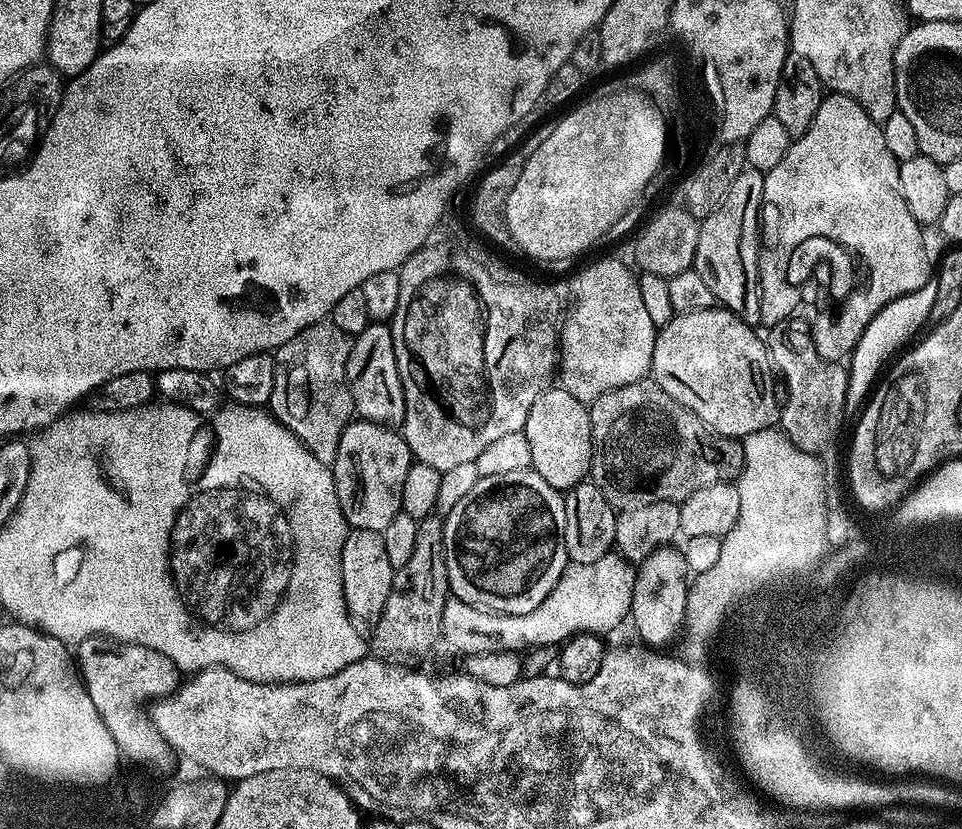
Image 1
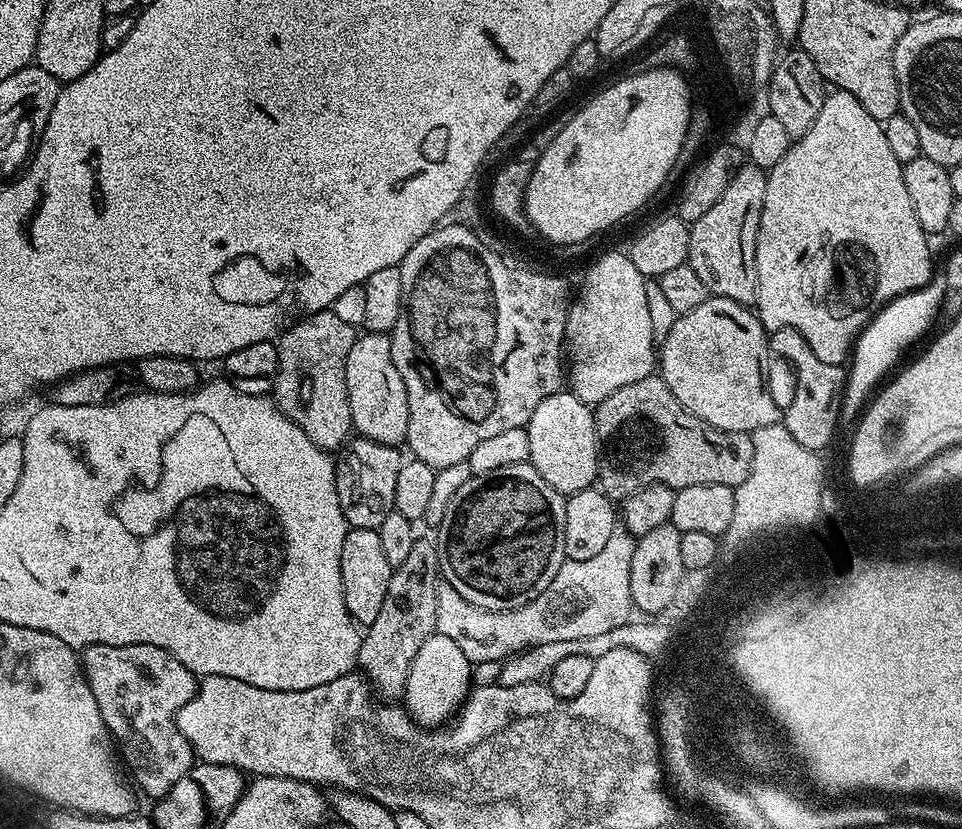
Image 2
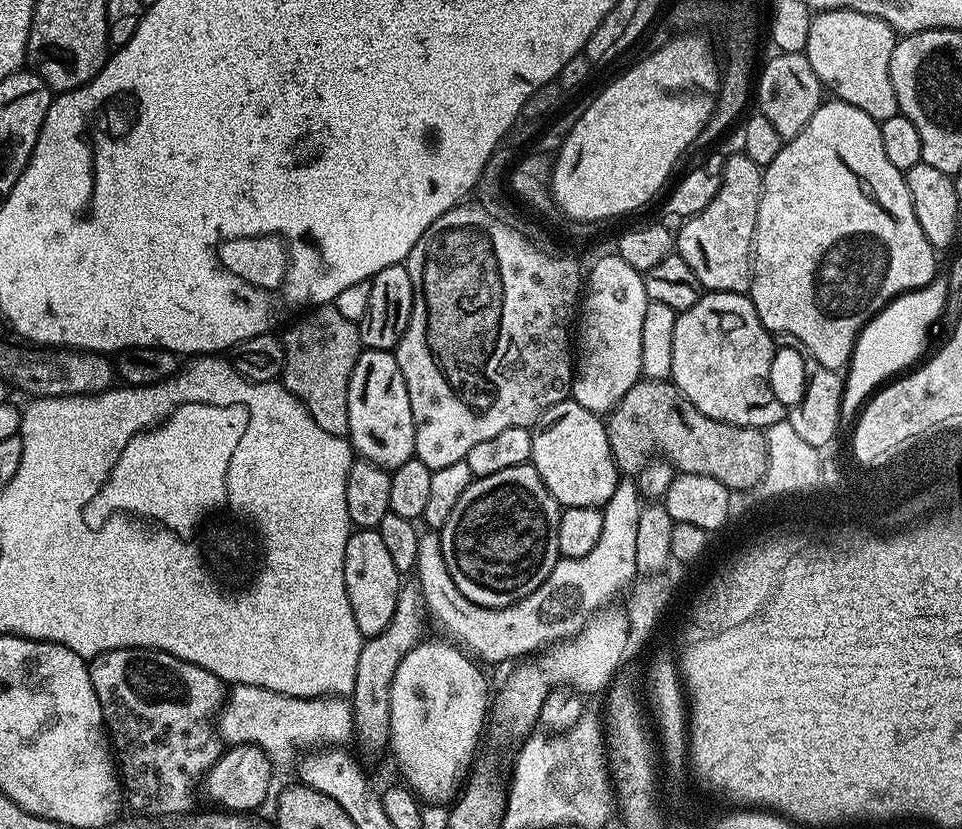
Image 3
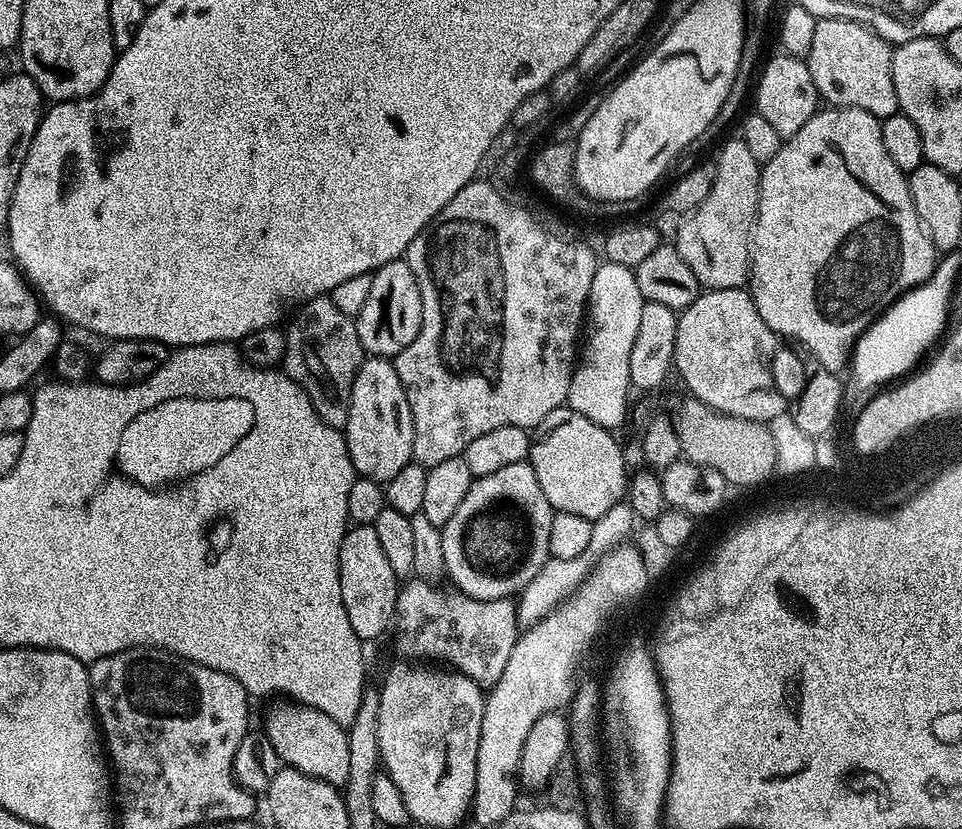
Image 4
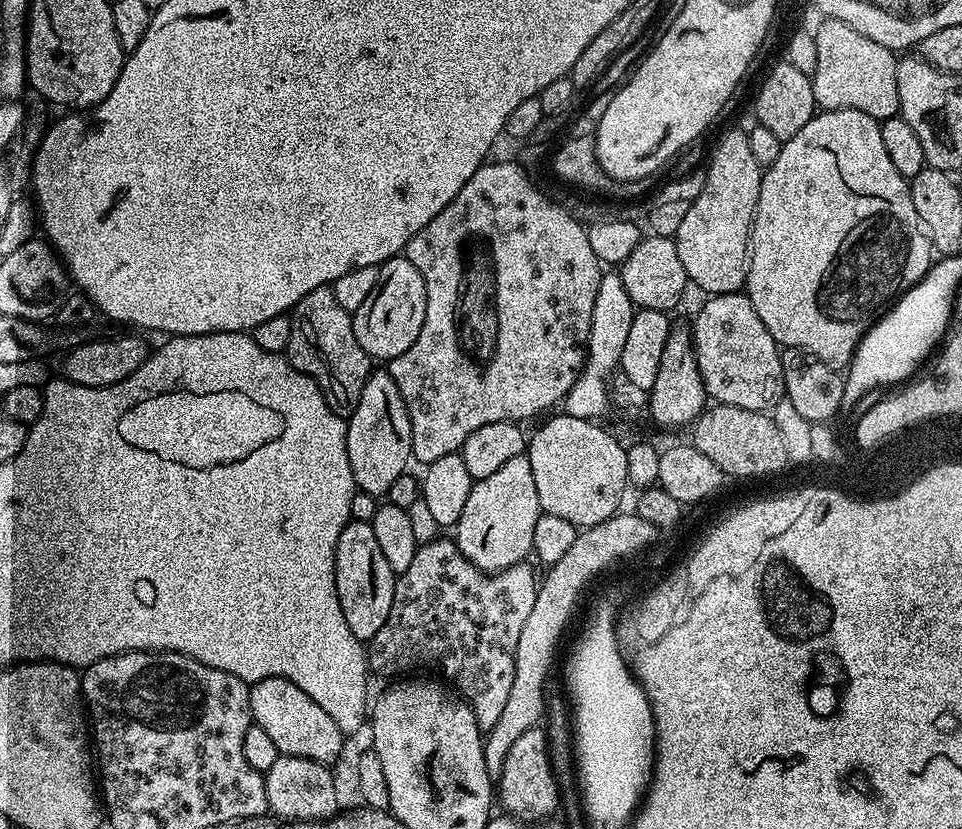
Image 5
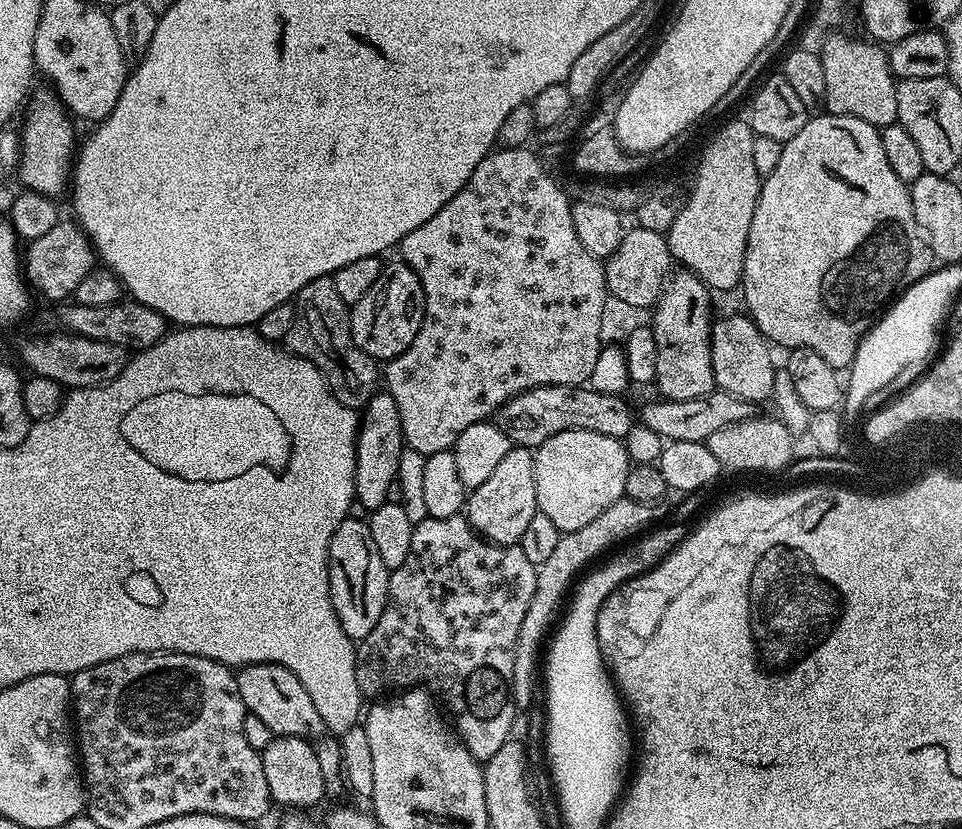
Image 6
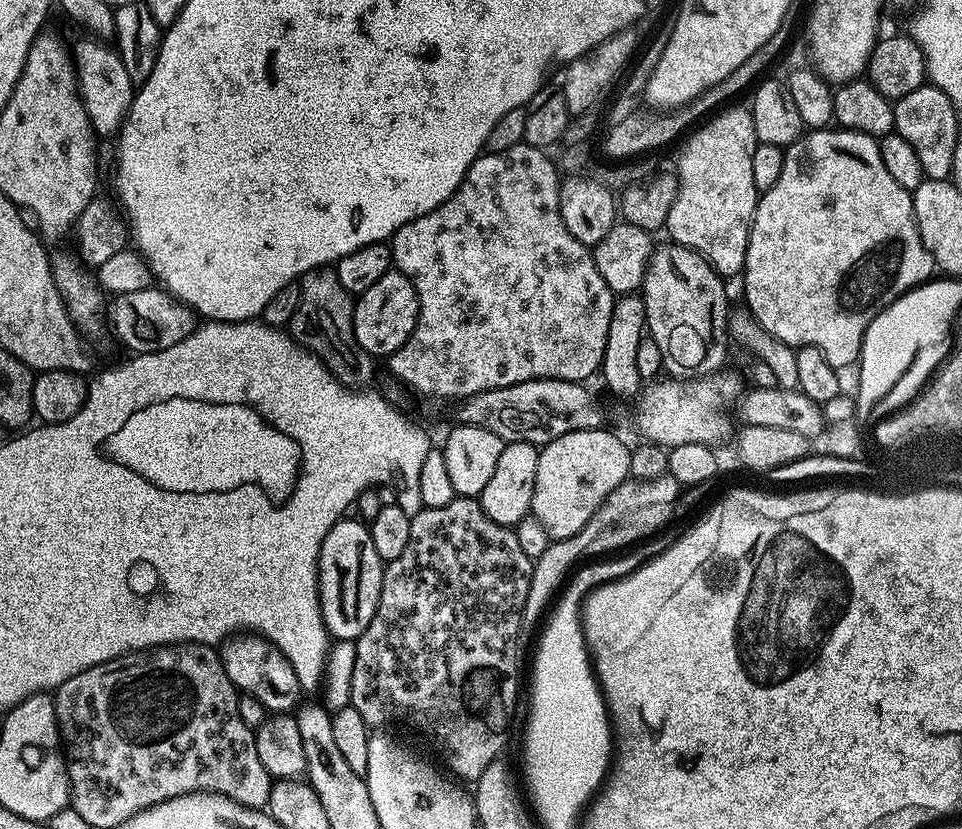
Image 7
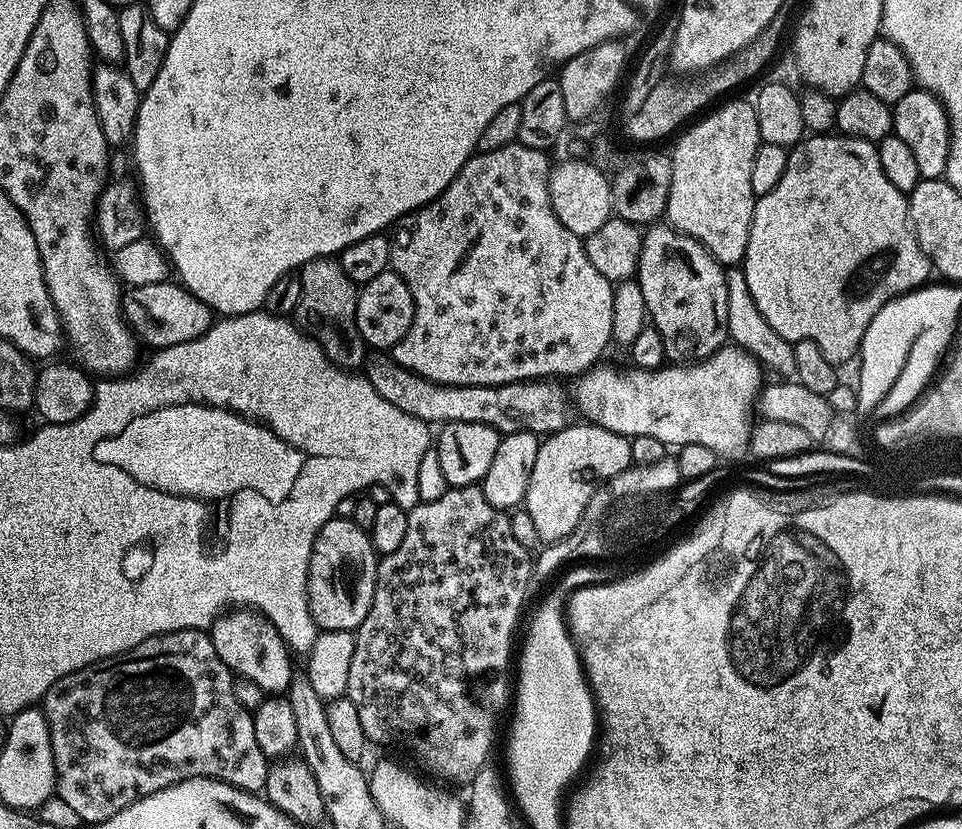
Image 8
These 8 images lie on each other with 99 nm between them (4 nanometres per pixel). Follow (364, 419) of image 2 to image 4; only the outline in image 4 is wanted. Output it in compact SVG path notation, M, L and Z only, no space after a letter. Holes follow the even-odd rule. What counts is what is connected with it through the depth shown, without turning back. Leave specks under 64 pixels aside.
M367 357L352 384L344 429L347 452L356 473L363 479L381 484L411 463L413 454L413 416L395 363L387 357Z

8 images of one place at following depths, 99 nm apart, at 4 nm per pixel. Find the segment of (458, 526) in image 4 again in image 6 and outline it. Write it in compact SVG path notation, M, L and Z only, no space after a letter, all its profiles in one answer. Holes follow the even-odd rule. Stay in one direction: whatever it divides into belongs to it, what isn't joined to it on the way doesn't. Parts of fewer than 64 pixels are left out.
M514 446L508 451L506 458L502 458L502 463L494 469L494 474L490 474L490 478L486 478L486 482L482 482L482 486L471 489L466 500L466 515L472 529L492 544L505 546L519 545L522 534L526 530L526 525L530 522L530 518L534 518L537 510L536 458L533 449L519 446Z

